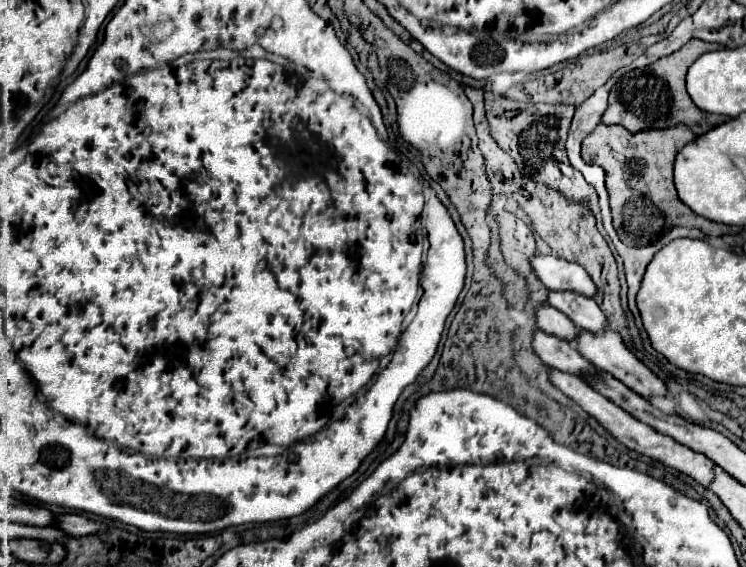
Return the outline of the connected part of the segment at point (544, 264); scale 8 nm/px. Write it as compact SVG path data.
M545 255L545 257L533 257L531 265L539 279L551 289L571 289L573 293L579 293L583 297L595 297L595 283L591 281L589 273L577 265L569 263L561 257L555 255Z

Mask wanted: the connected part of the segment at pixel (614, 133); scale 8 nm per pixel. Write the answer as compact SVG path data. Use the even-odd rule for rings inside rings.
M599 123L595 131L583 141L583 159L587 163L597 163L607 173L607 189L611 195L613 227L619 233L619 239L629 247L643 247L651 241L657 241L671 227L697 227L707 235L723 235L729 225L709 221L701 215L695 215L677 195L673 183L673 163L683 149L683 145L695 139L693 131L687 125L675 125L671 129L653 129L629 133L621 125Z

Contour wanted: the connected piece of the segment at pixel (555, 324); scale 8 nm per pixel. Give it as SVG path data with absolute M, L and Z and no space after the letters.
M545 305L537 311L537 327L545 333L553 333L559 339L575 343L575 337L579 335L579 329L565 317L561 311L553 309L551 305Z

